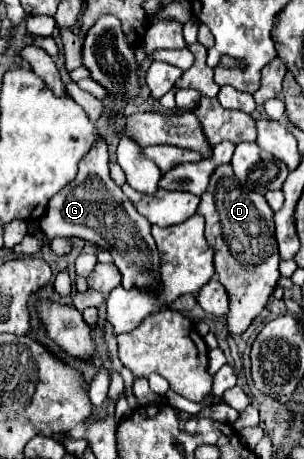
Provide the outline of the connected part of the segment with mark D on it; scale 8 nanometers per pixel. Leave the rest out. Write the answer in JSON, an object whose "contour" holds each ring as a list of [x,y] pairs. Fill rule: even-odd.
{"contour":[[[222,164],[210,176],[210,184],[202,194],[198,214],[206,218],[206,238],[214,246],[216,274],[230,294],[230,312],[226,316],[228,328],[232,334],[242,334],[264,310],[276,280],[280,278],[274,212],[262,194],[254,194],[236,182],[230,164]]]}

